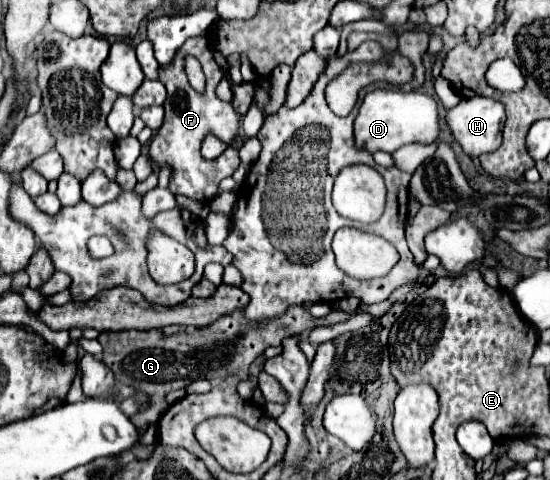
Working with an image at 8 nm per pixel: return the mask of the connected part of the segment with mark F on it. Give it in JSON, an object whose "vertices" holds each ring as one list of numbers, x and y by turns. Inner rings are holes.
{"vertices":[[202,35,188,39,176,51,172,63,168,67,160,67,160,81,168,89,168,99,164,103,166,117,164,117,164,125,154,135,152,145,150,145,152,151,148,151,148,153,150,153,152,161,158,167,168,165,172,169,172,177,170,177,170,185,168,185,168,189,172,193,180,193,180,195,192,197,192,199,196,199,200,203,212,201,218,183,224,177,230,177,240,165,238,151,230,149,230,147,226,147,212,161,204,159,202,153,200,153,200,147,202,147,202,141,204,141,206,135,214,135,222,143,228,145,234,139,234,135,238,133,238,129,240,129,240,121,242,119,236,113,236,109,232,107,232,103,224,103,224,101,220,101,216,97,214,89,216,89,216,85,220,83,222,77,224,77,224,73,222,73,220,65,212,57,212,51,208,47,208,39,202,37],[186,51,198,51,198,61,202,63,202,69,204,69,204,75,206,75,206,91,204,91,204,95,198,95,190,87,190,83,186,79,186,73,184,73,184,55,186,55]]}

